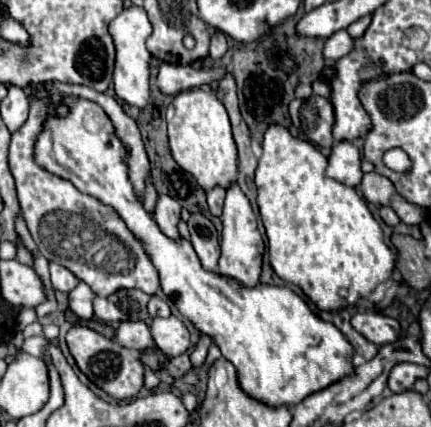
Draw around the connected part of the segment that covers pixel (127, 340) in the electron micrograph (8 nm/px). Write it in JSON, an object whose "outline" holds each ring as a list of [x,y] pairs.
{"outline":[[[134,320],[122,322],[118,332],[116,332],[116,340],[124,348],[134,348],[134,350],[144,350],[144,348],[150,348],[154,344],[150,328],[142,320],[138,320],[138,322],[134,322]]]}

